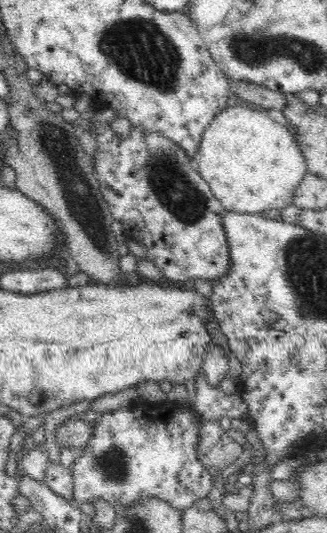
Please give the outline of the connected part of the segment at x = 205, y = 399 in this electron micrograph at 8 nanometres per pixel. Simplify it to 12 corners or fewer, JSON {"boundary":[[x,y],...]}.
{"boundary":[[194,378],[192,405],[203,419],[246,418],[239,393],[229,397],[205,379]]}

